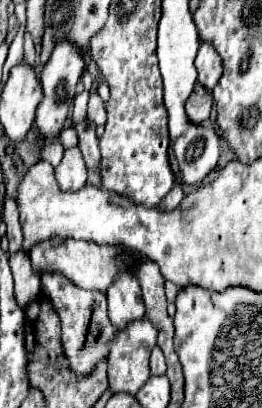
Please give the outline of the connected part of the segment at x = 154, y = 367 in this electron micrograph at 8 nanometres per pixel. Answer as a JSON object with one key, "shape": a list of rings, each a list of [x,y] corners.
{"shape":[[[154,346],[152,356],[150,356],[150,370],[152,374],[164,374],[166,372],[166,362],[164,362],[164,354],[158,346]]]}

